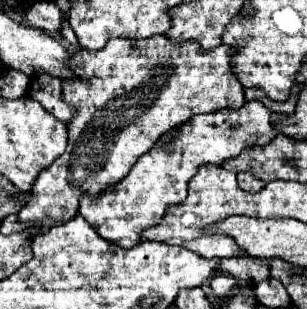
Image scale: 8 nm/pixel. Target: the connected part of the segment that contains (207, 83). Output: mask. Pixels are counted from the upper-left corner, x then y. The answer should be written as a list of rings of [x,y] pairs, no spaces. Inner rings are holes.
[[[153,35],[149,39],[111,39],[103,49],[99,51],[89,51],[89,49],[79,49],[77,53],[73,53],[69,57],[69,67],[73,67],[73,79],[63,79],[63,99],[65,103],[73,103],[73,107],[77,107],[77,115],[67,123],[67,131],[69,131],[69,145],[67,145],[67,151],[57,157],[51,167],[47,167],[45,171],[39,173],[39,177],[35,179],[33,183],[33,189],[31,189],[31,195],[33,199],[29,199],[29,203],[19,211],[19,221],[39,221],[43,223],[41,227],[35,227],[35,229],[29,229],[31,235],[35,233],[45,233],[49,231],[53,225],[57,223],[65,223],[69,219],[73,219],[77,215],[77,209],[79,209],[79,199],[83,195],[99,195],[103,189],[115,185],[117,181],[121,181],[129,171],[131,167],[137,163],[137,159],[147,153],[169,129],[189,121],[191,117],[195,117],[197,113],[211,113],[211,111],[219,111],[219,109],[239,109],[245,105],[245,97],[243,97],[243,87],[241,83],[237,81],[237,77],[231,73],[231,49],[227,45],[219,45],[217,49],[211,49],[211,51],[201,51],[199,49],[199,43],[195,41],[185,41],[185,43],[173,43],[171,39],[167,39],[165,35]]]

